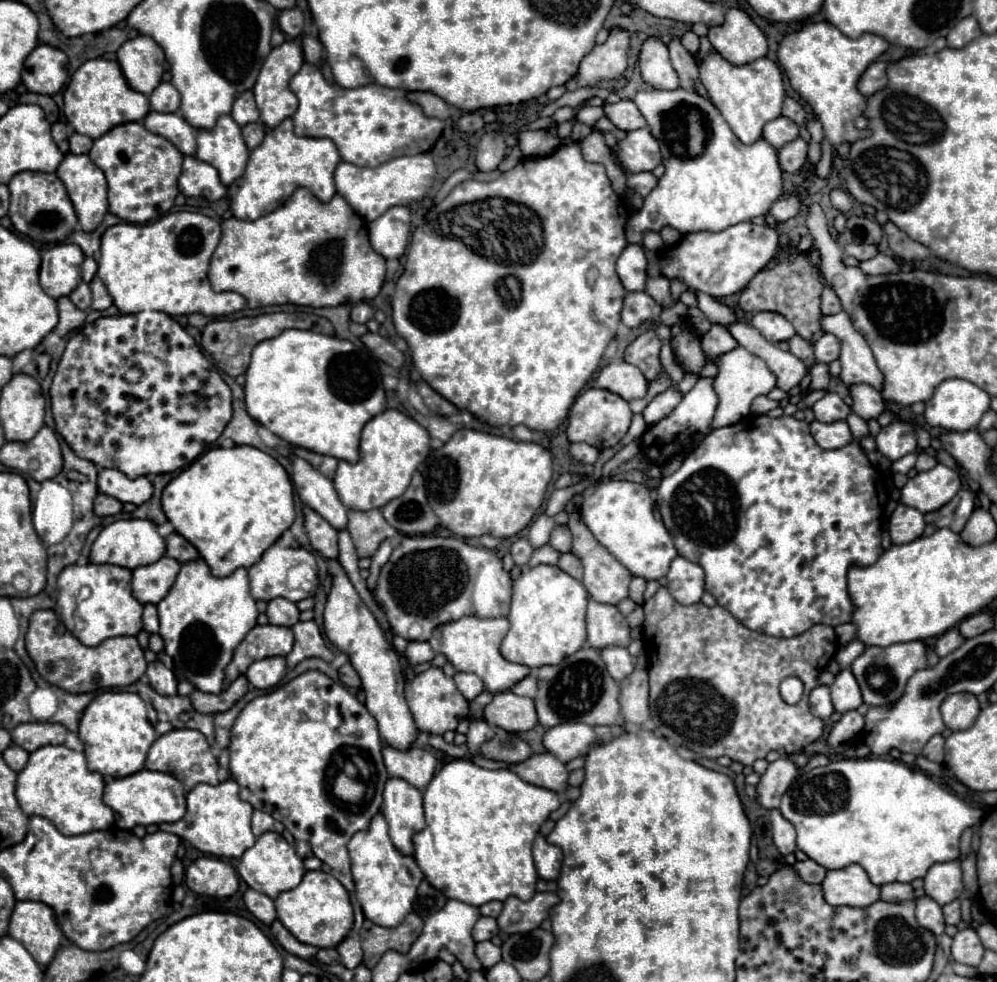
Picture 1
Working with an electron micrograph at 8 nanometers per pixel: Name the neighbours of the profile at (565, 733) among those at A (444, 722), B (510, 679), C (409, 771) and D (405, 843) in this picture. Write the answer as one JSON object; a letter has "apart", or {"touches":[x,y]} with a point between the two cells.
{"A":"apart","B":"apart","C":"apart","D":"apart"}

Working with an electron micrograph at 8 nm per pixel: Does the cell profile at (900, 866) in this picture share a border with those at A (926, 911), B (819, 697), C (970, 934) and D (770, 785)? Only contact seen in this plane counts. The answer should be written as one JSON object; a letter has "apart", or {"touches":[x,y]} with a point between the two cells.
{"A":"apart","B":"apart","C":"apart","D":{"touches":[786,790]}}

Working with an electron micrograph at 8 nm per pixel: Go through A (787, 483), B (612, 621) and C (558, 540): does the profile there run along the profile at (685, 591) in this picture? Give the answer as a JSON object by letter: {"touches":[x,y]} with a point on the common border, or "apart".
{"A":{"touches":[696,564]},"B":"apart","C":"apart"}

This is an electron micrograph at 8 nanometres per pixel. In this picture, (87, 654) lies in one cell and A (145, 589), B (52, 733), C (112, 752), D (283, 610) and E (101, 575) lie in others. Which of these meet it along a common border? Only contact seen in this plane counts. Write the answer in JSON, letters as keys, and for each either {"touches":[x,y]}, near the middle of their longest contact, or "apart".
{"A":"apart","B":"apart","C":{"touches":[110,689]},"D":"apart","E":{"touches":[97,644]}}

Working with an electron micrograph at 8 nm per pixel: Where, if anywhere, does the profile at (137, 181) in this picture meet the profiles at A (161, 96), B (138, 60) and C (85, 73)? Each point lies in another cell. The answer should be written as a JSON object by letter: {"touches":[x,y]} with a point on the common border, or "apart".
{"A":"apart","B":"apart","C":{"touches":[116,126]}}

